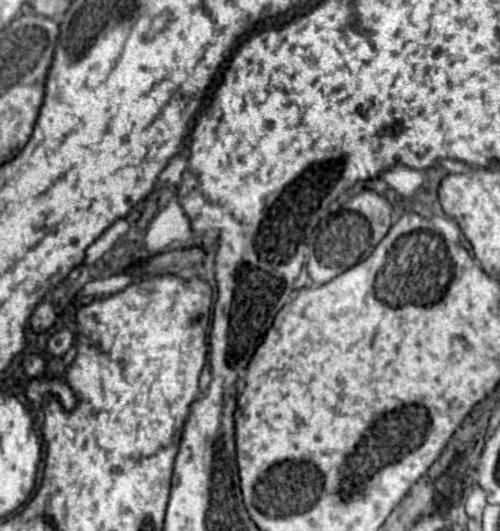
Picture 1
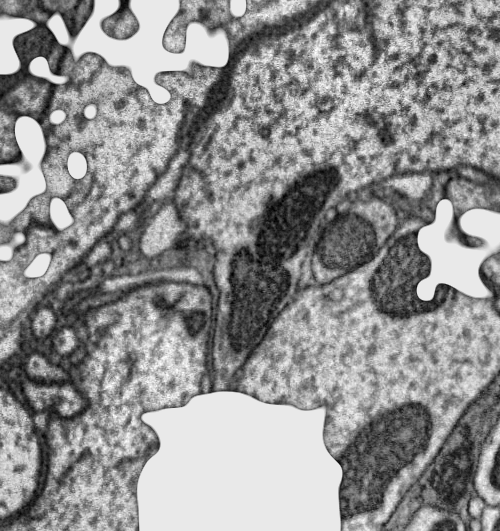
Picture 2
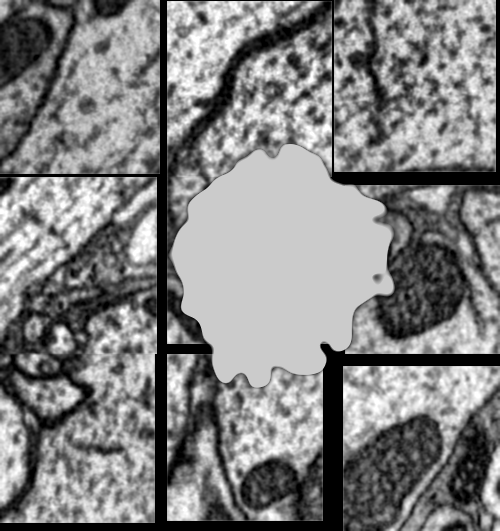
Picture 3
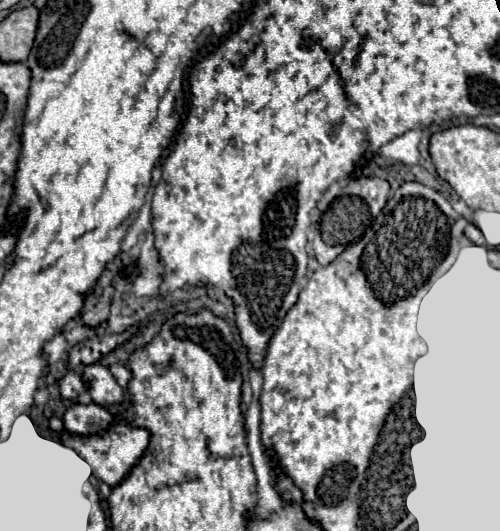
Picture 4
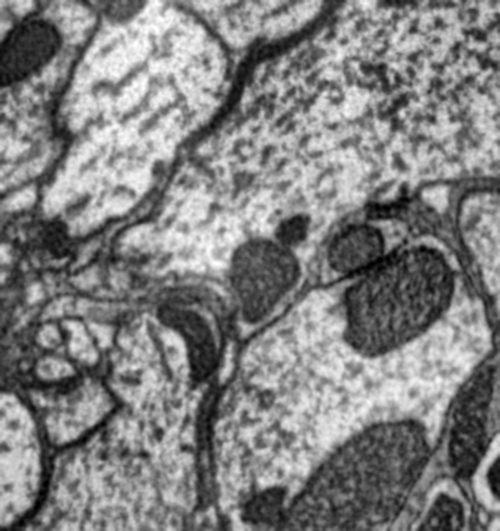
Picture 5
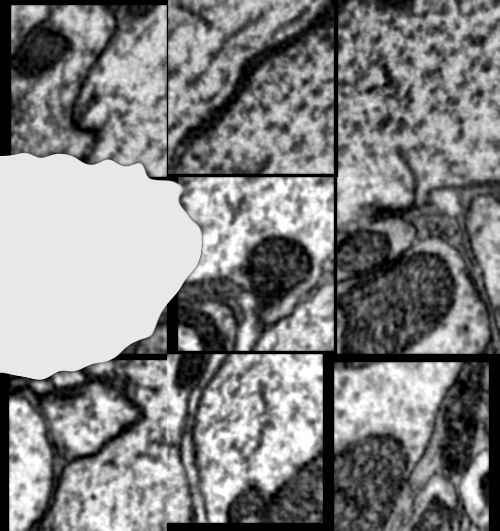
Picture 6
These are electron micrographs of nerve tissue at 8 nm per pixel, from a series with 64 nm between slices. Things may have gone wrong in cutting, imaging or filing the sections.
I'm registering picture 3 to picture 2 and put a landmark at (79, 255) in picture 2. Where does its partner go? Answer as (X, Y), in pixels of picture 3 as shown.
(69, 255)

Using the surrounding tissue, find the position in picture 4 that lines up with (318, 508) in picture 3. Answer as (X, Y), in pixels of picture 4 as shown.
(394, 489)

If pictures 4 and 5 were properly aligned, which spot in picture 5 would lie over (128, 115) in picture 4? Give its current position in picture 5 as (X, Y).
(173, 88)

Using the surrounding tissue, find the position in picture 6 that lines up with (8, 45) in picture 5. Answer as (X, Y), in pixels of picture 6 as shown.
(19, 49)

